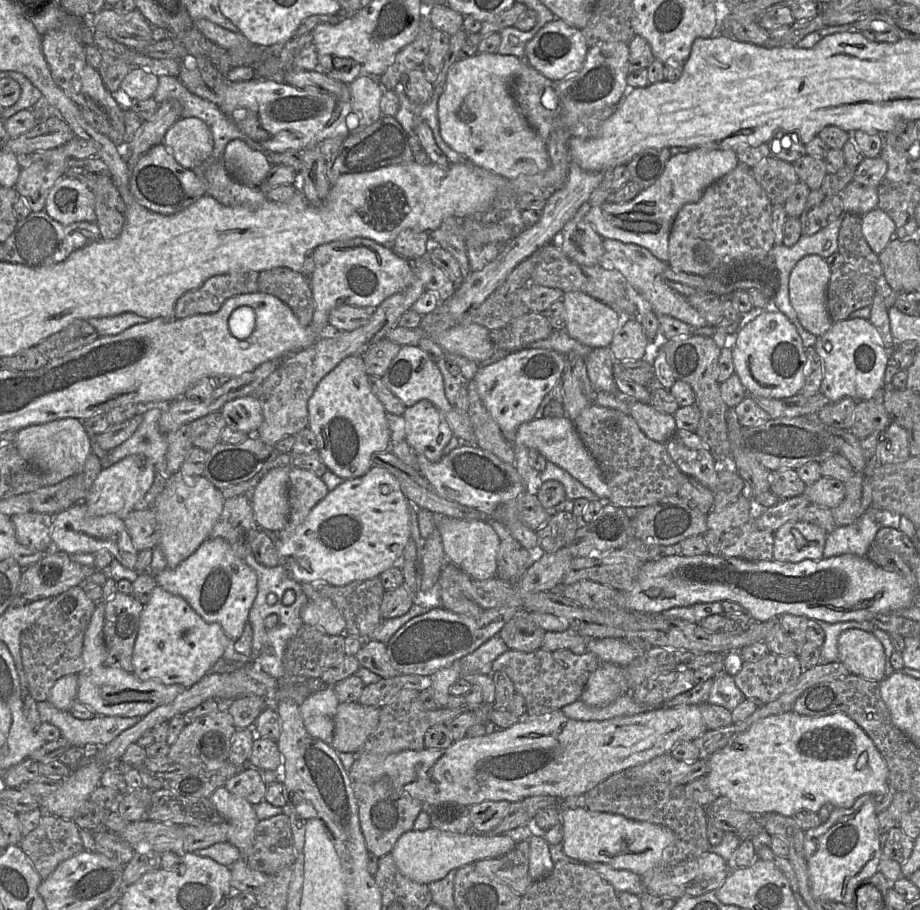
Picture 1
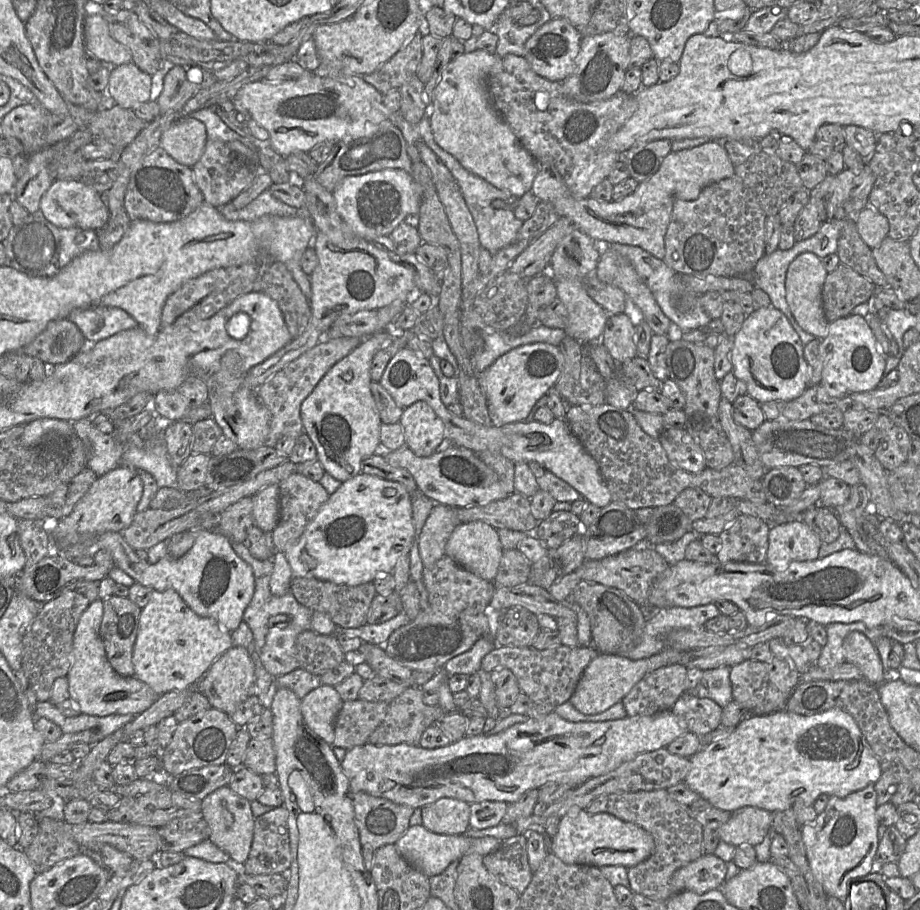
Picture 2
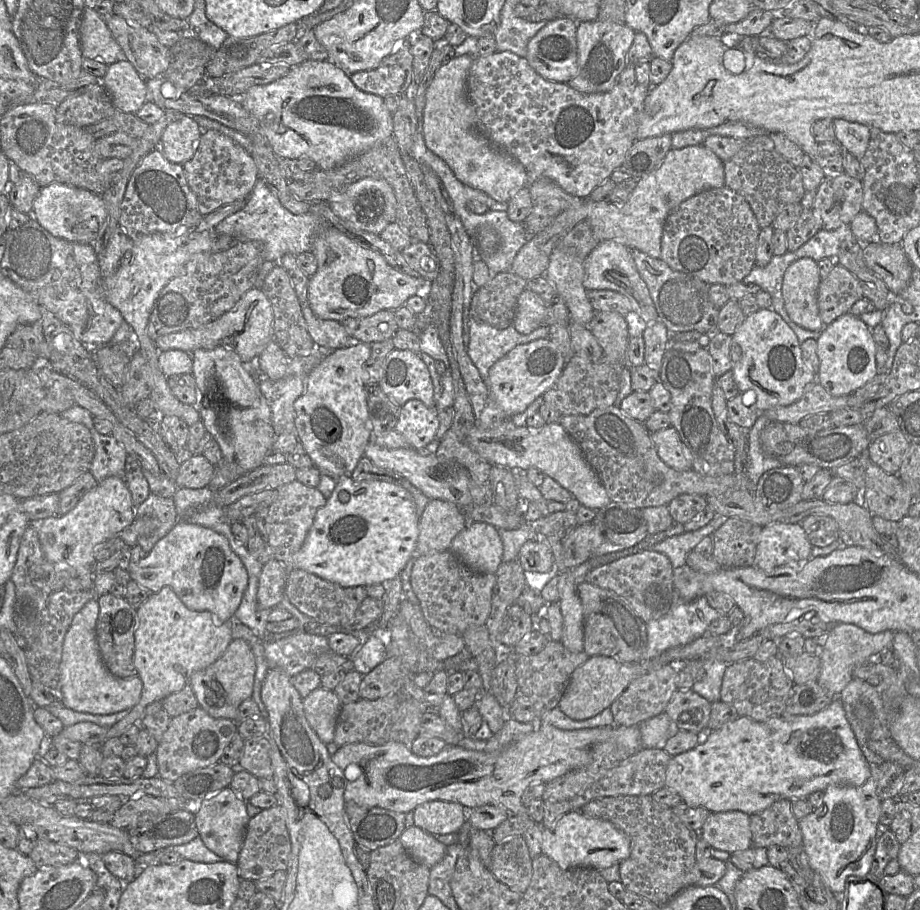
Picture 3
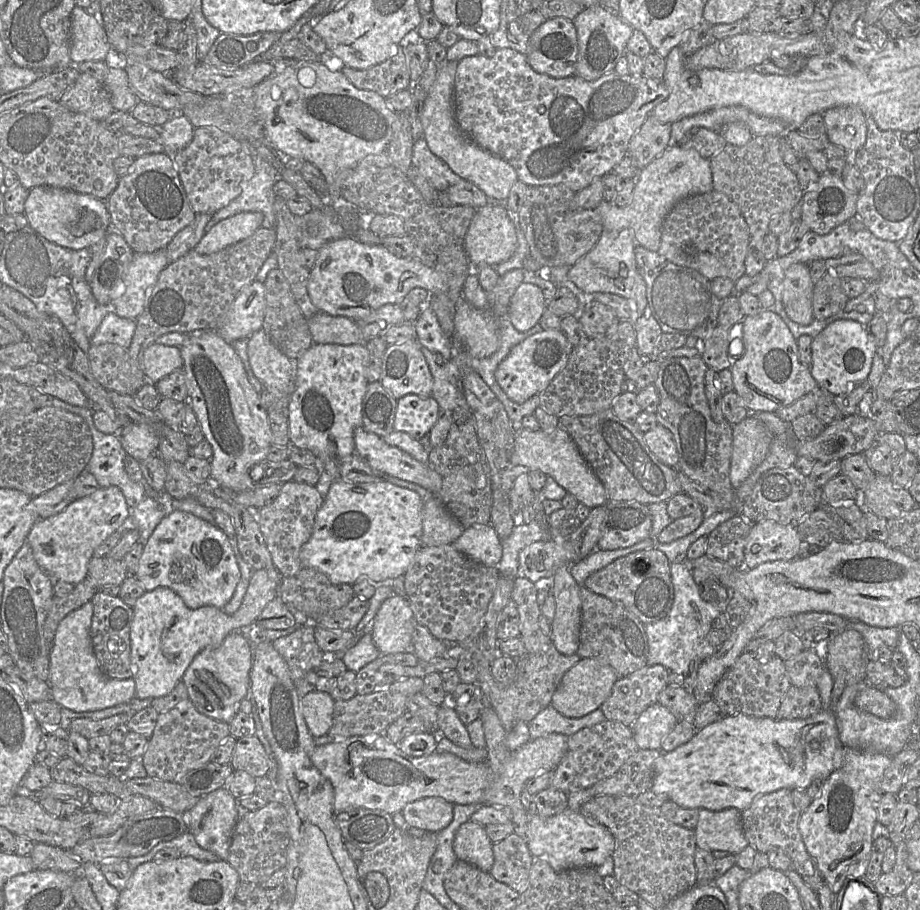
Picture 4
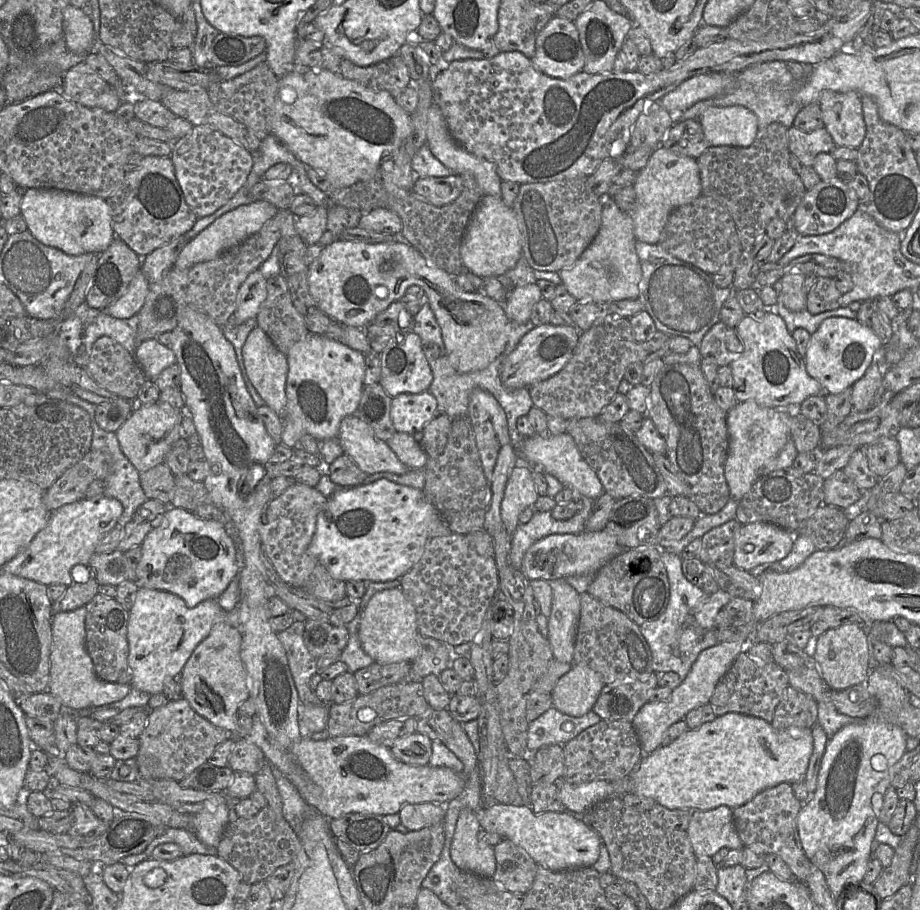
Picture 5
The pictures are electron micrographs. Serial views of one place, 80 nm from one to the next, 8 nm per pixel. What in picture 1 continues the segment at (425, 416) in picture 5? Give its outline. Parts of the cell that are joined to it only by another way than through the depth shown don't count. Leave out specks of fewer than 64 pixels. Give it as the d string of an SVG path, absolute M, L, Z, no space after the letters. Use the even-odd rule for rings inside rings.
M421 400L406 407L403 417L406 422L406 441L417 453L431 462L439 462L444 449L453 437L444 416L428 400Z

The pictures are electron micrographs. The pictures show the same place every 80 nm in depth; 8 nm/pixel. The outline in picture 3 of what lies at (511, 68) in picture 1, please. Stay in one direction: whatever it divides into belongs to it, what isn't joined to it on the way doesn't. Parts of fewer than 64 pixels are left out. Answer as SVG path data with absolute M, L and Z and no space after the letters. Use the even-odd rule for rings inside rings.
M470 55L454 57L440 67L426 93L423 136L428 149L442 158L462 183L483 191L498 202L508 203L522 187L528 185L528 176L526 169L519 161L494 146L478 129L475 110L466 92L468 71L475 58Z

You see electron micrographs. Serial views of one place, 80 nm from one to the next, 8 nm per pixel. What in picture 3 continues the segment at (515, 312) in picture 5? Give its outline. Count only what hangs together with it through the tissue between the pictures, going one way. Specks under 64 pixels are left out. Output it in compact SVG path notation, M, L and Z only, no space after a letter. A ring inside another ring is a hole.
M526 288L518 297L513 326L521 334L529 334L543 324L547 303Z

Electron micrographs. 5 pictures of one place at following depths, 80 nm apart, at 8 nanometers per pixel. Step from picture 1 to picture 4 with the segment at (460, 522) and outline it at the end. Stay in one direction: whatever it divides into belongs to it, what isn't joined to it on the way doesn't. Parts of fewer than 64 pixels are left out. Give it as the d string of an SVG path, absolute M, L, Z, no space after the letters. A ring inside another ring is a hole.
M474 524L452 543L474 561L496 567L502 557L502 541L491 524Z

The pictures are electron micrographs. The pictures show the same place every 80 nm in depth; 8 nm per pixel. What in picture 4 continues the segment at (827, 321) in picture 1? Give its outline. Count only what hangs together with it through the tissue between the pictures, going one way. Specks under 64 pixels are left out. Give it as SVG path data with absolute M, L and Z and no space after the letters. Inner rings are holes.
M808 264L789 266L782 282L782 303L789 318L800 325L809 325L814 320L813 289Z

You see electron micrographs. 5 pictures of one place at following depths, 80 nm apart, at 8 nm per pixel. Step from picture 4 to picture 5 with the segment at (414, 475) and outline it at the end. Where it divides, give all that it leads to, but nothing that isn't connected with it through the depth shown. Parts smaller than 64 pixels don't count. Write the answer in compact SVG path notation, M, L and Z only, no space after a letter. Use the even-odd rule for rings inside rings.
M356 414L345 417L336 438L357 466L366 474L390 472L398 475L410 469L403 464L386 442L378 439L370 426Z

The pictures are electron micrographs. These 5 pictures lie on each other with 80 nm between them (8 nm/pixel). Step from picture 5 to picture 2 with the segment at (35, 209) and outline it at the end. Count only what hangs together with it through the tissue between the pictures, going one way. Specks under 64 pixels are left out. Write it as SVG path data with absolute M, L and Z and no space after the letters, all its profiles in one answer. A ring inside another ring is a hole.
M55 180L40 199L40 212L53 225L60 228L99 230L108 221L108 208L102 196L80 181Z

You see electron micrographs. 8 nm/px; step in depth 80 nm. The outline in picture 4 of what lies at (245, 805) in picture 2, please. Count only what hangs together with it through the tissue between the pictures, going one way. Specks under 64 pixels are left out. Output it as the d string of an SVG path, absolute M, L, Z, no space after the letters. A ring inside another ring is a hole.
M219 788L203 797L190 811L185 814L189 831L194 835L198 845L216 854L221 860L227 861L234 828L239 820L237 799L227 788Z

